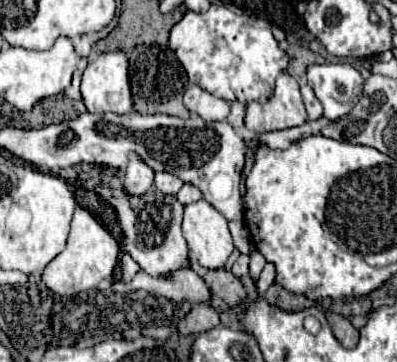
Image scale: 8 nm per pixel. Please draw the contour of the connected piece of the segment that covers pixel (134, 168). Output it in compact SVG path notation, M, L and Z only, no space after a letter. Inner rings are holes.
M130 152L126 174L124 174L124 190L128 194L140 196L148 192L152 184L154 184L154 170L136 152Z

